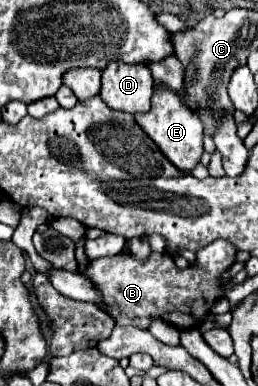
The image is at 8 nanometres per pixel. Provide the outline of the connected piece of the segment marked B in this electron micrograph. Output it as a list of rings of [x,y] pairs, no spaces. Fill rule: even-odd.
[[[217,240],[201,248],[197,252],[197,266],[189,266],[187,270],[177,270],[169,254],[153,252],[145,262],[137,262],[129,254],[99,258],[89,262],[89,268],[81,270],[81,274],[93,280],[101,290],[117,324],[147,328],[151,316],[156,316],[179,330],[187,330],[193,329],[193,324],[200,327],[213,302],[223,294],[223,286],[217,280],[235,262],[235,254],[237,250],[229,242]]]

